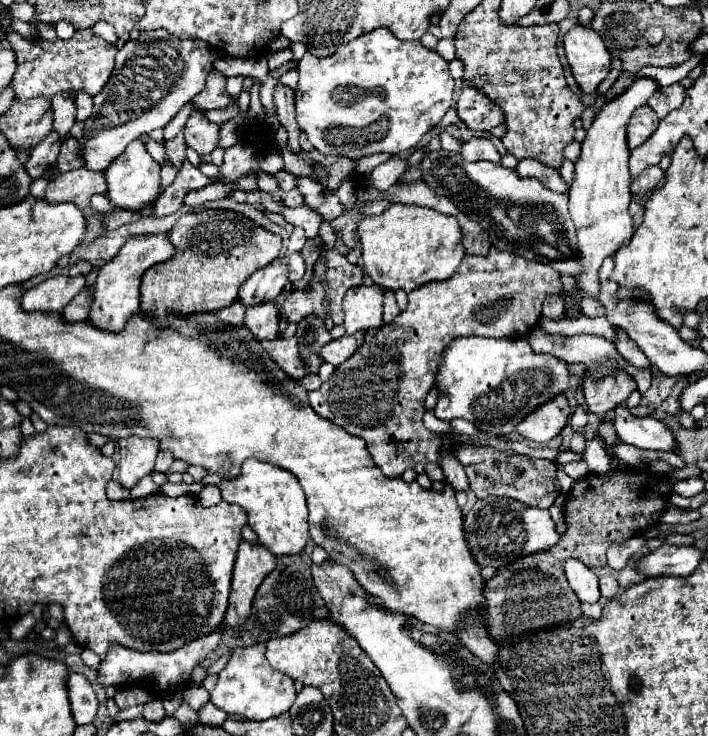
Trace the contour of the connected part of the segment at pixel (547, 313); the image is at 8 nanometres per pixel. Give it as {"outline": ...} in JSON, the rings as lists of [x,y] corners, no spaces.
{"outline":[[[548,296],[542,306],[542,318],[562,320],[562,314],[564,314],[564,302],[560,302],[560,296]]]}

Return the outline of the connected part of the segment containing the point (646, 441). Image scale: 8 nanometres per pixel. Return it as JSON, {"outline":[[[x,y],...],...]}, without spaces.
{"outline":[[[626,404],[614,408],[614,426],[622,442],[648,450],[674,450],[674,438],[668,428],[650,416],[634,416]]]}

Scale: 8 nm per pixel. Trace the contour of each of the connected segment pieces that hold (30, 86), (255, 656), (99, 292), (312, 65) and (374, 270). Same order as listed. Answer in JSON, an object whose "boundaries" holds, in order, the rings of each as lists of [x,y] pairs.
{"boundaries":[[[[92,30],[84,32],[74,32],[70,40],[24,40],[16,32],[6,32],[6,38],[12,44],[12,50],[16,52],[16,74],[12,80],[16,98],[28,100],[28,98],[52,98],[54,94],[64,94],[70,96],[70,92],[80,92],[86,90],[88,94],[100,92],[104,84],[110,78],[110,72],[114,68],[114,56],[118,48],[100,36],[94,36]]],[[[254,644],[248,648],[236,648],[226,664],[226,668],[218,674],[218,684],[210,692],[210,702],[224,710],[228,716],[244,716],[248,720],[268,720],[284,714],[292,700],[296,698],[294,680],[272,670],[266,656],[266,644]]],[[[150,234],[150,236],[132,236],[124,242],[120,252],[108,260],[98,270],[96,278],[96,290],[94,290],[94,304],[90,312],[90,322],[104,330],[120,330],[126,324],[126,318],[136,314],[140,310],[140,278],[142,274],[160,262],[170,260],[176,254],[176,248],[172,248],[172,242],[168,240],[168,234]]],[[[376,28],[358,36],[352,44],[346,44],[340,52],[328,58],[318,58],[306,52],[298,62],[298,74],[300,80],[294,98],[296,120],[302,132],[318,152],[352,160],[378,152],[398,154],[414,148],[426,132],[440,124],[454,94],[454,78],[450,76],[448,62],[438,52],[424,48],[420,42],[398,40],[388,28]]],[[[390,204],[378,216],[362,216],[358,236],[362,242],[364,272],[374,284],[386,290],[402,288],[404,292],[412,292],[426,282],[450,278],[464,258],[458,220],[416,204]]]]}

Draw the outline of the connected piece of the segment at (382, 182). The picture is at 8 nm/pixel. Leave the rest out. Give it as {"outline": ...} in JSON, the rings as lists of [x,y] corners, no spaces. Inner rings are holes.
{"outline":[[[390,158],[388,162],[376,166],[370,174],[374,186],[378,190],[388,190],[392,184],[396,184],[398,176],[406,170],[406,160],[400,160],[400,158]]]}

